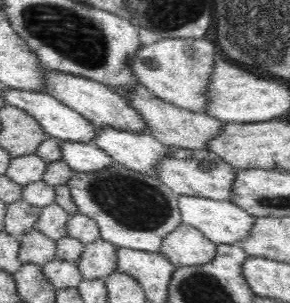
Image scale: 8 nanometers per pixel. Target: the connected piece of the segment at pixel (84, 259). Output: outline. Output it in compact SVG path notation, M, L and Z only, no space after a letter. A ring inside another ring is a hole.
M101 238L87 243L77 262L85 279L108 277L118 271L116 245Z

